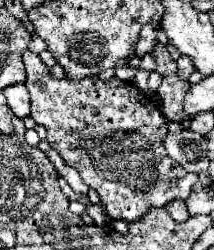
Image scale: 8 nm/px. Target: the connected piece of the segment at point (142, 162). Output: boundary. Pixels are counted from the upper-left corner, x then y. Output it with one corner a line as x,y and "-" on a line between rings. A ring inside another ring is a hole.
29,50
23,54
23,64
27,72
25,86
31,94
31,118
45,126
47,142
63,156
67,166
75,168
89,188
97,190
99,204
105,208
105,214
111,220
125,220
131,224
143,220
145,212
149,212
153,206
165,206
175,198
185,200
185,196
189,196
193,184
197,182
197,174
189,174
175,160
169,160
163,146
167,132
165,116
147,94
137,90
131,82
119,80
117,76
111,80
91,76
81,80
57,80
49,66
45,66
41,58

